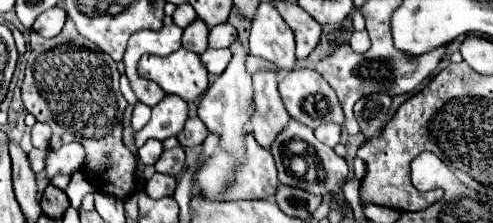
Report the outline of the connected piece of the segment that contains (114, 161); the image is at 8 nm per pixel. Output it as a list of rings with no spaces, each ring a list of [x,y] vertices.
[[[69,18],[61,34],[55,38],[43,38],[31,32],[31,52],[25,68],[21,96],[27,112],[33,114],[37,120],[45,120],[51,126],[53,130],[51,150],[59,150],[61,144],[67,142],[77,142],[77,132],[81,132],[79,142],[87,152],[85,174],[91,178],[93,186],[99,192],[105,192],[115,198],[127,198],[127,194],[135,190],[135,156],[121,142],[121,118],[123,118],[123,110],[127,108],[127,102],[119,92],[117,64],[111,60],[111,56],[101,52],[87,38],[79,36],[75,24]]]

